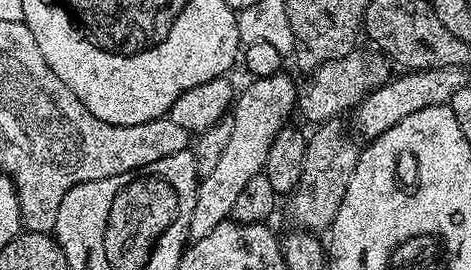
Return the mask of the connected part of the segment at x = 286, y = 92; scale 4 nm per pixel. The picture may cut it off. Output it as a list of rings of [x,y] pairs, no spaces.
[[[286,74],[260,76],[250,82],[252,84],[244,92],[242,89],[233,101],[233,111],[229,116],[233,134],[229,134],[229,142],[225,150],[221,150],[217,166],[213,166],[213,170],[209,170],[209,174],[199,181],[199,193],[187,231],[192,241],[205,238],[213,226],[231,216],[237,197],[249,183],[249,178],[260,175],[266,169],[269,146],[273,146],[273,138],[277,138],[277,134],[288,123],[287,115],[296,111],[297,84]]]

